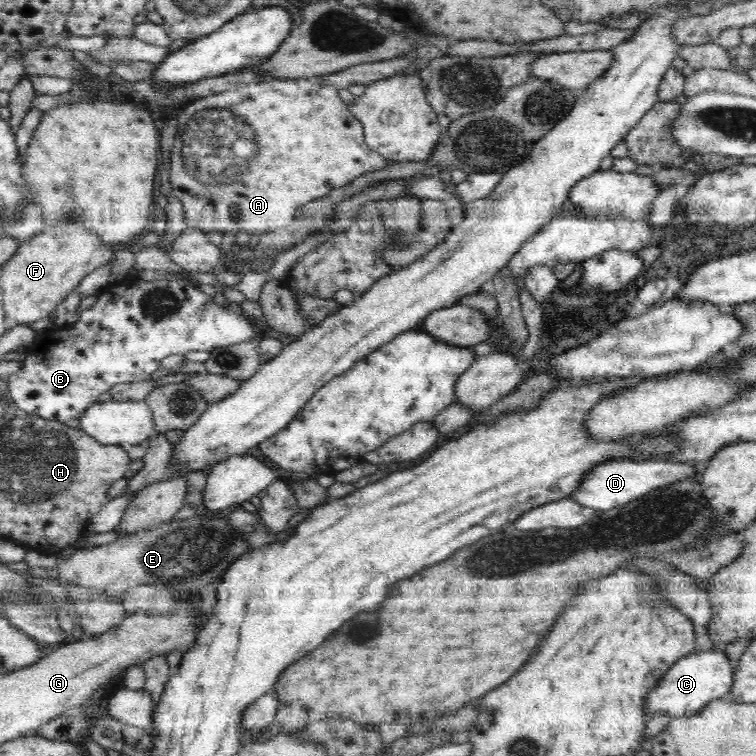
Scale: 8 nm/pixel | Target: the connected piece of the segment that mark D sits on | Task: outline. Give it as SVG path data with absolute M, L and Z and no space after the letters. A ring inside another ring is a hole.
M617 459L616 461L602 462L600 466L592 468L584 476L579 489L571 494L574 501L584 507L594 507L602 512L610 510L614 506L624 506L636 498L650 495L654 490L667 489L668 486L676 485L680 480L692 480L693 477L701 476L706 470L708 462L698 464L672 463L666 461L632 462L630 459Z

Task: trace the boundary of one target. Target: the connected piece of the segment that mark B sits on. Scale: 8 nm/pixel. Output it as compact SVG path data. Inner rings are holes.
M139 279L130 284L112 284L101 290L97 301L89 310L80 313L78 322L72 328L53 327L30 343L22 368L8 376L7 386L10 397L20 413L36 414L48 421L63 422L75 427L78 418L98 402L98 396L109 392L112 386L150 381L156 372L156 362L172 354L186 355L192 351L209 351L236 345L252 339L262 339L265 326L255 324L244 315L235 314L227 309L221 298L213 299L200 291L193 283L182 279L144 281Z

